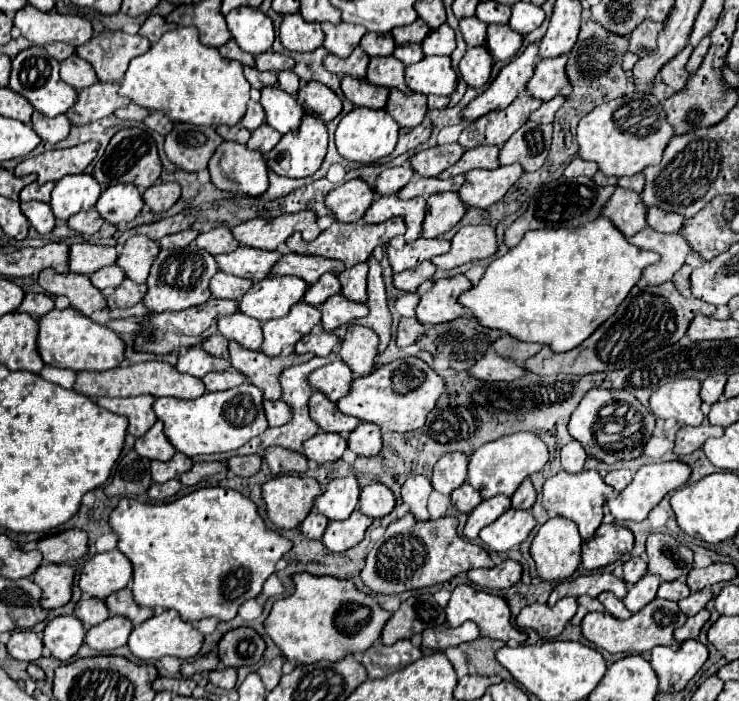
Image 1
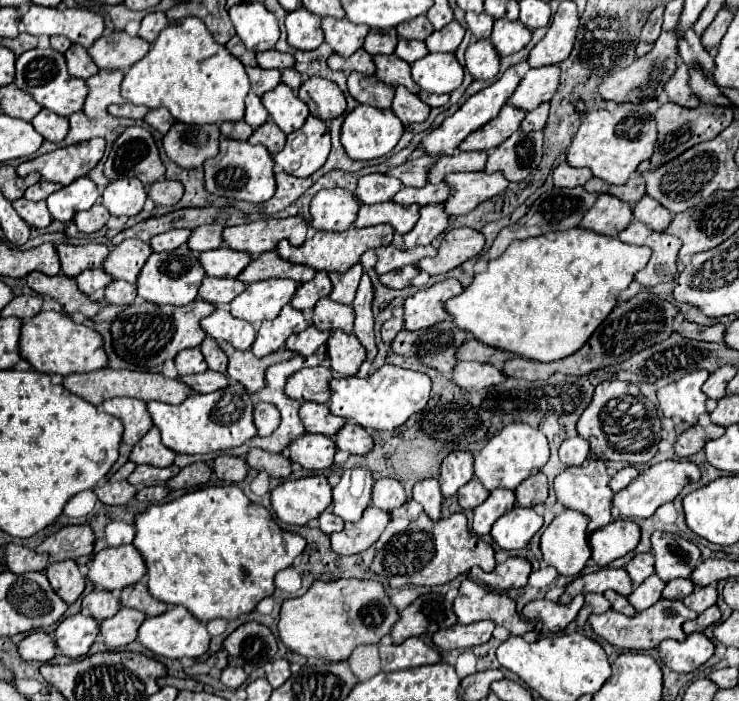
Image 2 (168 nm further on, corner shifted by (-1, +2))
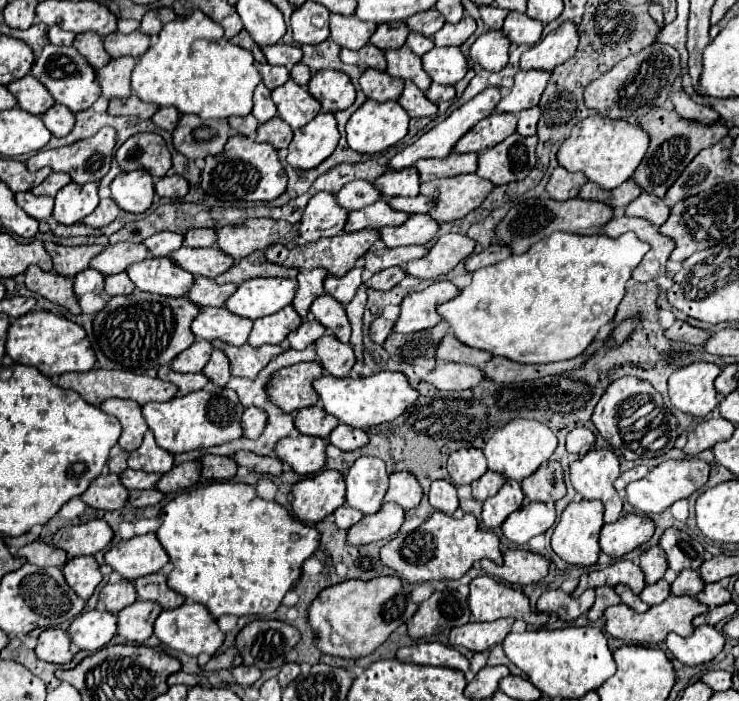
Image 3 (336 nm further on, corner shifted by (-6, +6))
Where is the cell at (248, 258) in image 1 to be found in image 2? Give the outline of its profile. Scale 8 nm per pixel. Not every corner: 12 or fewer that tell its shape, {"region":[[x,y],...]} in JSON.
{"region":[[230,248],[198,256],[206,276],[236,278],[250,256]]}

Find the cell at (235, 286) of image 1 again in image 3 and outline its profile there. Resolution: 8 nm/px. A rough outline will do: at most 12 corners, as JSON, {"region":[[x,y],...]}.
{"region":[[201,276],[187,298],[201,308],[223,306],[235,284]]}

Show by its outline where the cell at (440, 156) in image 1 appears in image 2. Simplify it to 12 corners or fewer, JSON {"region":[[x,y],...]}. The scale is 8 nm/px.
{"region":[[420,156],[392,170],[404,186],[426,186],[426,170],[436,156]]}

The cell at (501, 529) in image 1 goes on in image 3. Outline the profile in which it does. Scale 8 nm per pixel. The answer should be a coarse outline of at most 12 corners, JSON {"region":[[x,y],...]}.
{"region":[[525,502],[503,522],[513,544],[525,544],[555,522],[543,502]]}

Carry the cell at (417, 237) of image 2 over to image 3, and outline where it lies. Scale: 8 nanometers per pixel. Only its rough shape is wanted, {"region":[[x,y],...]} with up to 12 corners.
{"region":[[429,214],[381,228],[389,248],[427,244],[439,230]]}

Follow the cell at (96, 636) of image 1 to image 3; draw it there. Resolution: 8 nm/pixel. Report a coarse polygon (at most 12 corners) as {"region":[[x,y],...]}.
{"region":[[133,602],[117,614],[117,634],[141,644],[163,608]]}

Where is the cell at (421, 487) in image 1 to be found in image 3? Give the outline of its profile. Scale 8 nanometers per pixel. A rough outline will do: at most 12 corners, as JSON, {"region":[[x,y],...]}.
{"region":[[431,482],[429,504],[451,516],[459,508],[455,486]]}

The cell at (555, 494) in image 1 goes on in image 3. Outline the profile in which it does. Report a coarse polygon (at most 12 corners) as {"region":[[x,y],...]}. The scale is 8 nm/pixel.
{"region":[[589,450],[569,466],[573,488],[601,500],[605,524],[621,516],[613,488],[621,474],[611,450]]}

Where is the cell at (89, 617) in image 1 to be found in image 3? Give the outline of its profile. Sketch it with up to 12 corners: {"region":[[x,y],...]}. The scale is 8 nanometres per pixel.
{"region":[[127,580],[105,584],[99,606],[117,614],[137,600],[135,586]]}

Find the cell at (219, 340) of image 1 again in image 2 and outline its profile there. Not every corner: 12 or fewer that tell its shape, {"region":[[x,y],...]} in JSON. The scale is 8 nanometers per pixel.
{"region":[[204,338],[200,350],[208,370],[226,374],[226,354],[216,340]]}

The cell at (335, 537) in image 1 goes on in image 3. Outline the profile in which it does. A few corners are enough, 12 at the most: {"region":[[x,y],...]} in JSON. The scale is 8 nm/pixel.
{"region":[[383,504],[347,530],[347,544],[363,546],[399,532],[405,510]]}

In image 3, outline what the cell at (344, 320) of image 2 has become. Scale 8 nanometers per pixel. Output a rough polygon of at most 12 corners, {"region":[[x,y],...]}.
{"region":[[329,294],[315,298],[311,312],[341,342],[351,324],[341,302]]}

